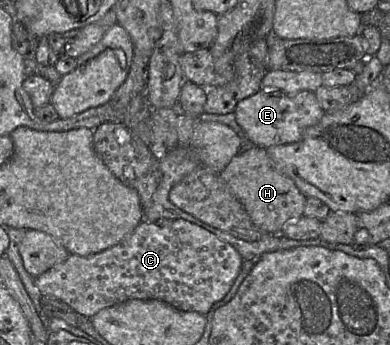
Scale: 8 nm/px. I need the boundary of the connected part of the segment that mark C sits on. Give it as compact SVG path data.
M168 219L157 220L156 222L140 222L132 233L123 241L96 254L90 256L69 254L66 260L35 277L34 283L43 295L49 295L60 299L68 304L74 312L80 313L87 317L92 317L101 309L122 303L128 299L157 299L182 311L193 311L206 315L215 302L220 301L225 297L238 276L241 266L241 255L229 243L220 240L215 234L195 223L184 219Z

